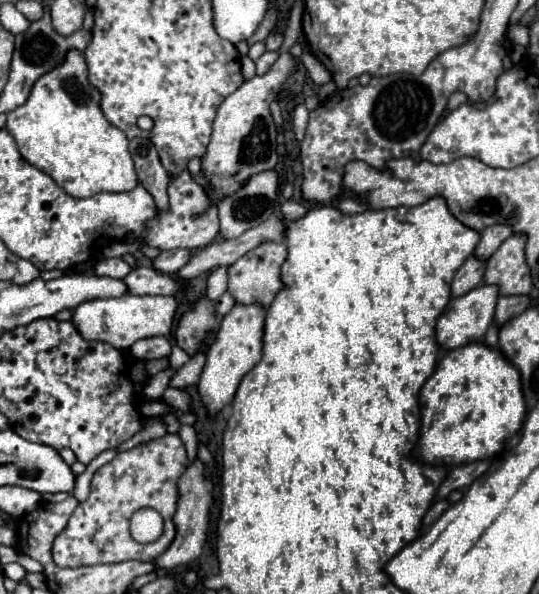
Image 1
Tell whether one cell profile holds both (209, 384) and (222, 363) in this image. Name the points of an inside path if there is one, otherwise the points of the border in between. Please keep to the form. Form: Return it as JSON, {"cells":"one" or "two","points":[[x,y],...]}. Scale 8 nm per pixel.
{"cells":"one","points":[[210,372]]}

